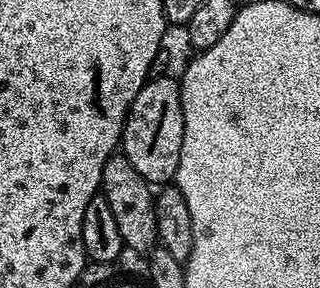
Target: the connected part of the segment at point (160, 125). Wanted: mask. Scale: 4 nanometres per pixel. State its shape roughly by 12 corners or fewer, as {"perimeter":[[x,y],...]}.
{"perimeter":[[149,77],[128,109],[124,157],[150,184],[176,177],[179,81]]}

